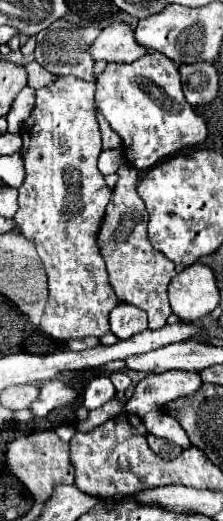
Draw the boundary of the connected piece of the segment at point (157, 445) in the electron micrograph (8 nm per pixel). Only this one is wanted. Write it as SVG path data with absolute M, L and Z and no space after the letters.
M148 434L148 446L154 450L154 454L158 454L160 458L166 458L166 460L174 460L178 458L178 454L182 452L178 446L174 446L172 442L168 440L160 440L156 438L154 434Z

